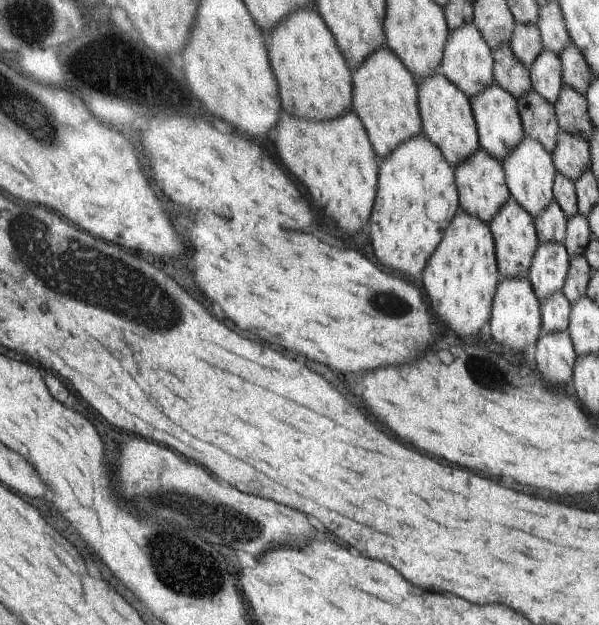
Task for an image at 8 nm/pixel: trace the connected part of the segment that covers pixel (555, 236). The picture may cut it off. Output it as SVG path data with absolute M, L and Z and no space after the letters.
M554 201L534 217L534 229L538 243L560 243L566 240L566 214Z

